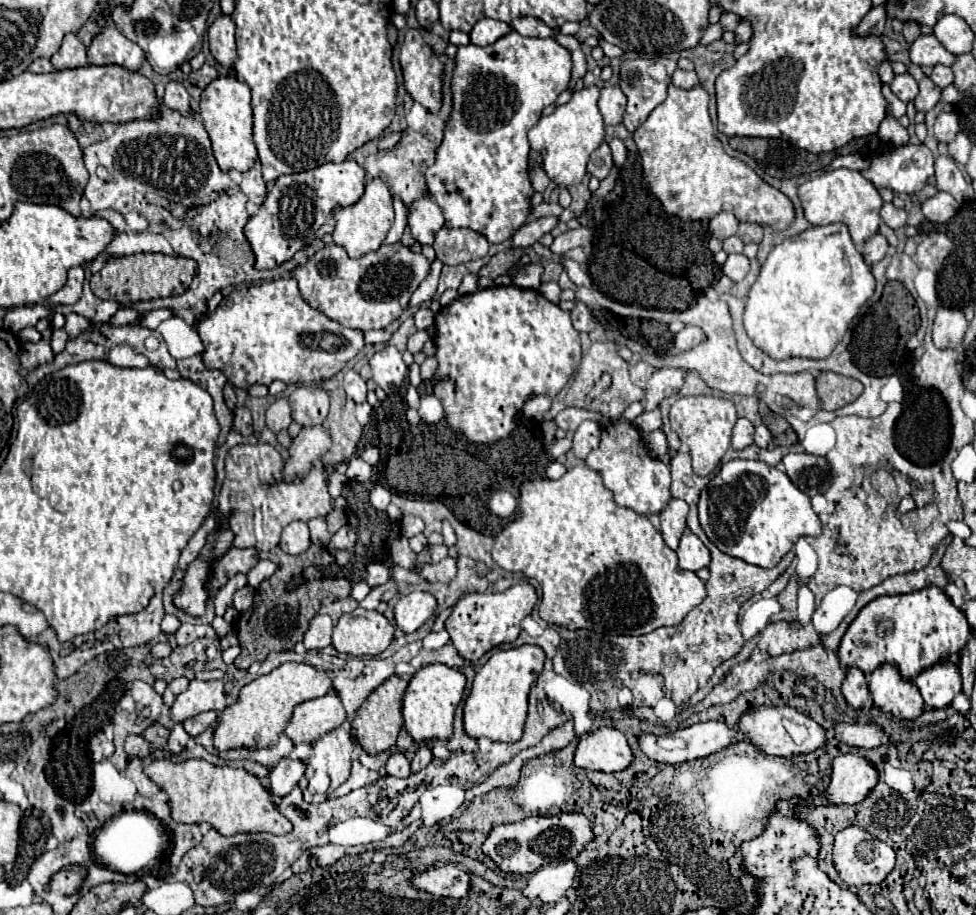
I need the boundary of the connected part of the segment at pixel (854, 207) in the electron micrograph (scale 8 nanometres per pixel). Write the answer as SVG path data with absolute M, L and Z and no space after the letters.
M847 168L829 170L819 178L807 180L805 184L799 186L799 200L803 204L805 218L811 224L823 226L823 224L843 222L849 228L855 244L867 242L873 234L877 234L877 228L881 224L879 210L883 206L883 198L877 186L871 180L867 180L861 172L855 170L847 170Z

